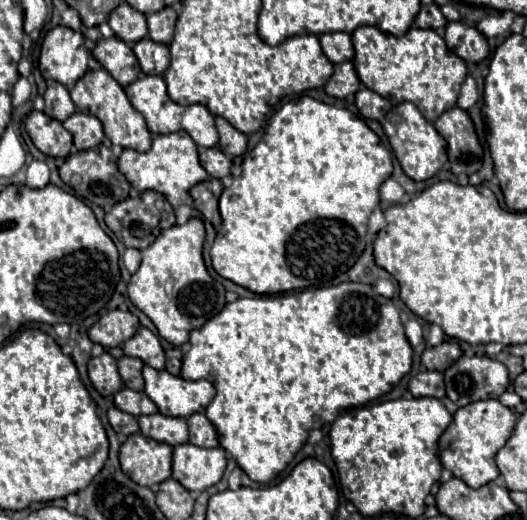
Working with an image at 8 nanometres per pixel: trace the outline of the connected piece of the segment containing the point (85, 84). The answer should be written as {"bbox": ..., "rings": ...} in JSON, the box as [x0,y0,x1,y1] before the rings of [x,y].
{"bbox":[70,70,152,152],"rings":[[[90,70],[86,72],[78,82],[76,86],[70,90],[70,96],[72,96],[72,102],[76,104],[76,108],[84,114],[92,114],[96,116],[102,126],[104,126],[104,136],[112,142],[112,144],[118,144],[122,148],[132,148],[132,150],[138,150],[138,152],[146,152],[152,144],[152,134],[148,132],[148,126],[146,126],[146,120],[144,116],[132,108],[132,104],[128,102],[122,86],[106,72],[106,70]]]}

